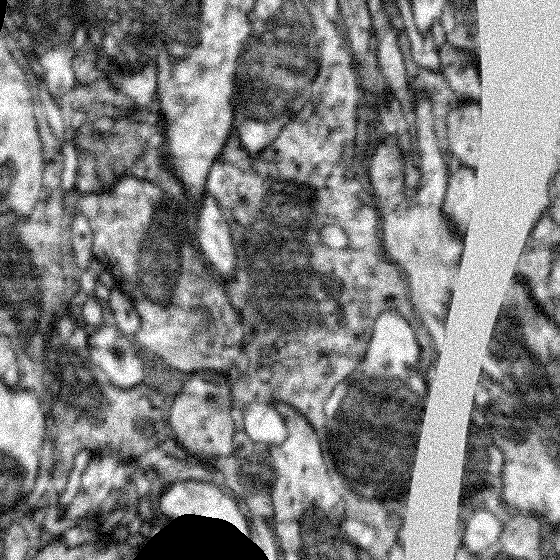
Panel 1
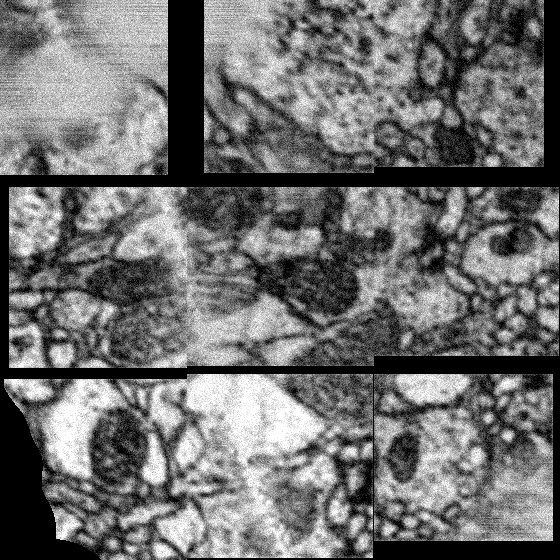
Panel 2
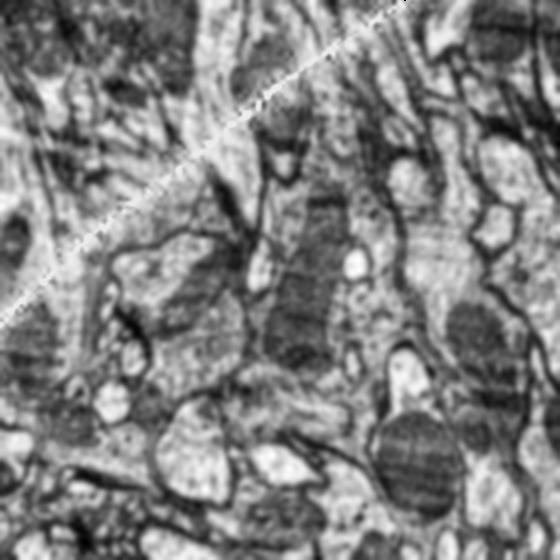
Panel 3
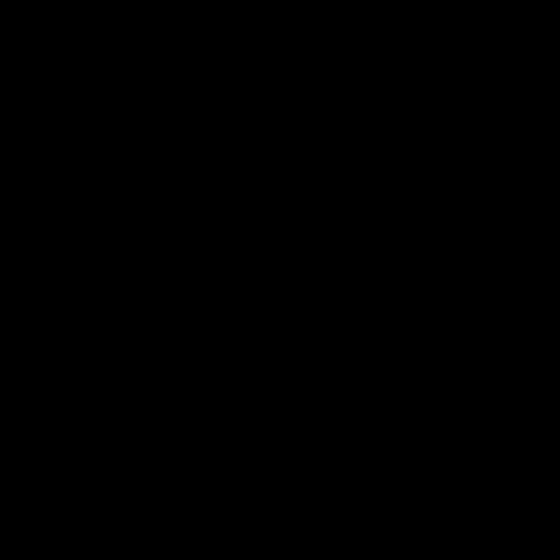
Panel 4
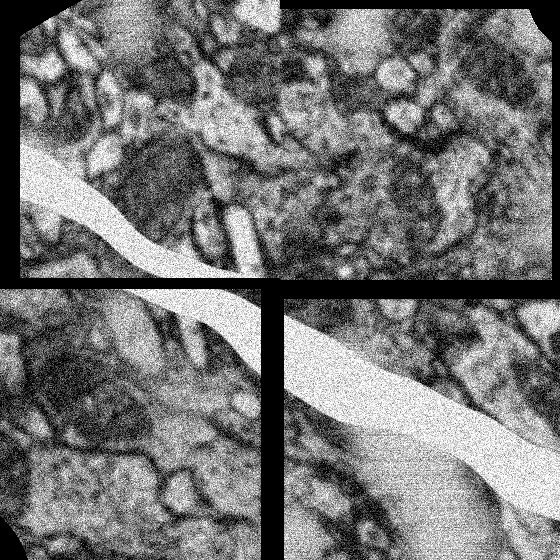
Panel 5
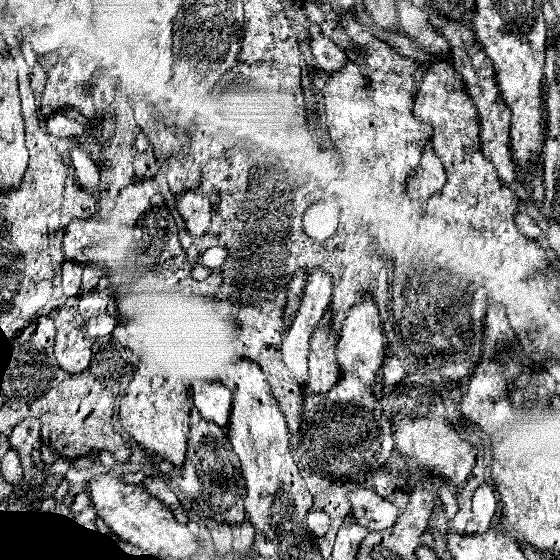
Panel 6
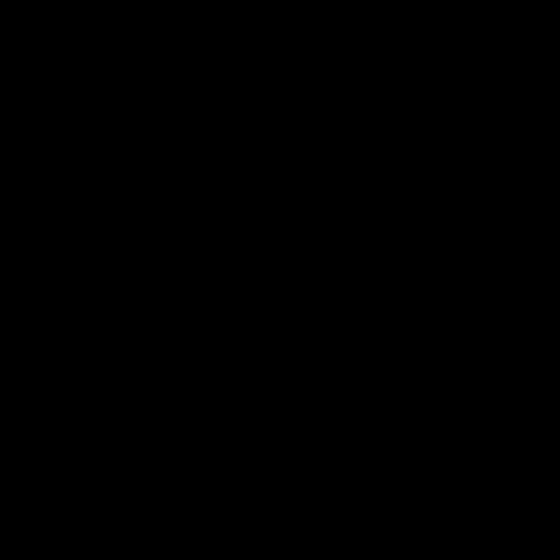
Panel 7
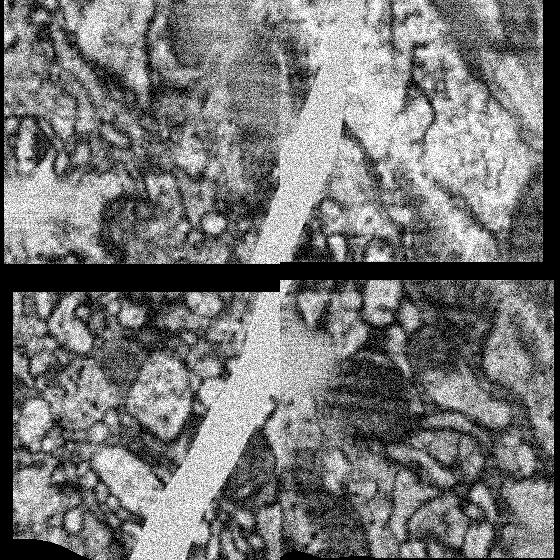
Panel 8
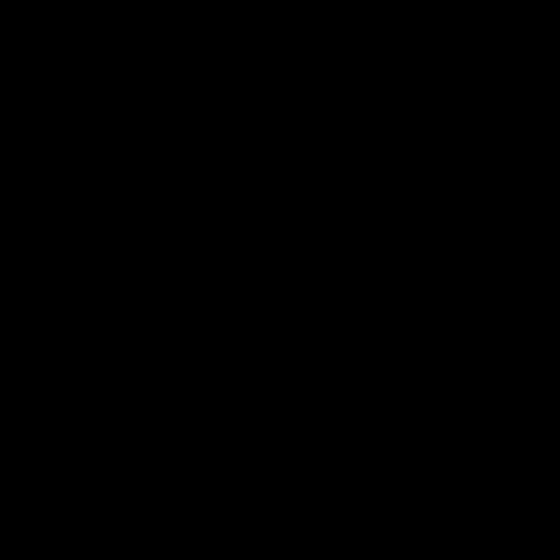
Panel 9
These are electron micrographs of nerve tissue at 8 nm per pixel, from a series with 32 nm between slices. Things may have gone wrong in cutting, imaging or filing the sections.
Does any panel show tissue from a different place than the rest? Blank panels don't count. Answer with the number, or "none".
2

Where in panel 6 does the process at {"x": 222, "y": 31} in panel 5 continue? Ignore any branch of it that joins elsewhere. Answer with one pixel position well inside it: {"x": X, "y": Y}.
{"x": 224, "y": 540}

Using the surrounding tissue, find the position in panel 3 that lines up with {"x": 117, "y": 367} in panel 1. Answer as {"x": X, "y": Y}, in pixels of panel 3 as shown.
{"x": 111, "y": 411}

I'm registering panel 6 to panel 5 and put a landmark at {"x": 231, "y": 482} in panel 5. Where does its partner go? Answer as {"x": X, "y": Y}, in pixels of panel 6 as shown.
{"x": 391, "y": 156}

